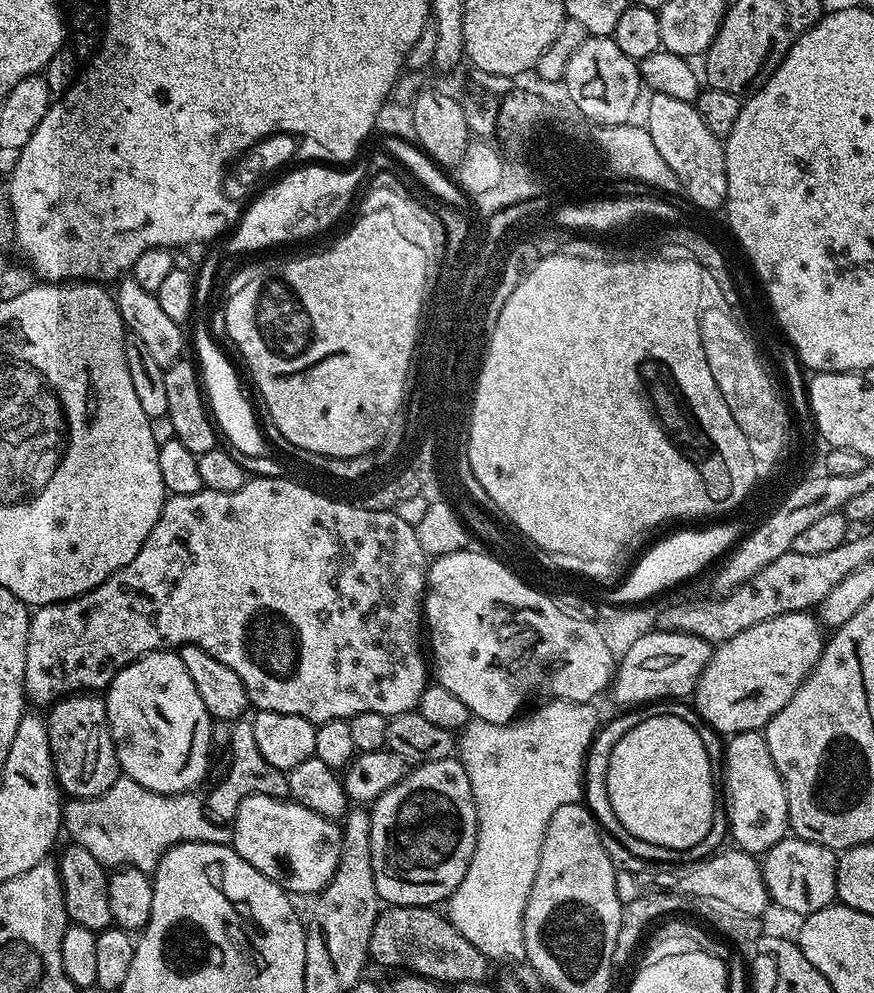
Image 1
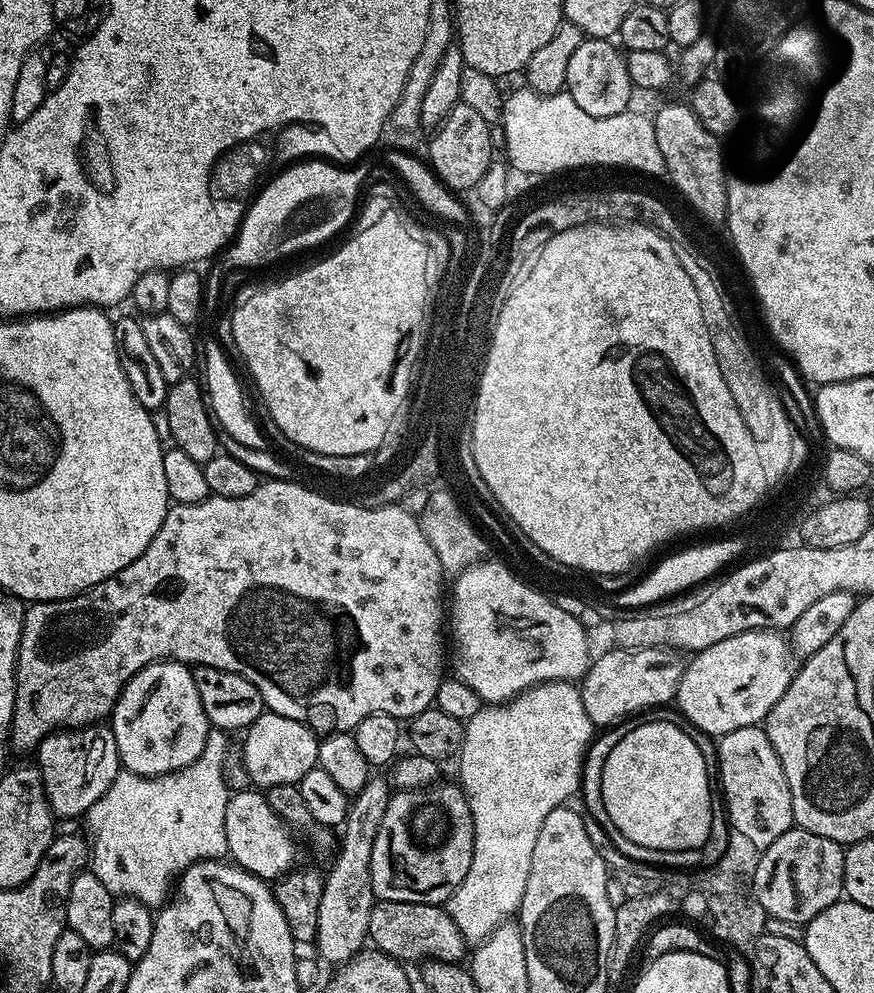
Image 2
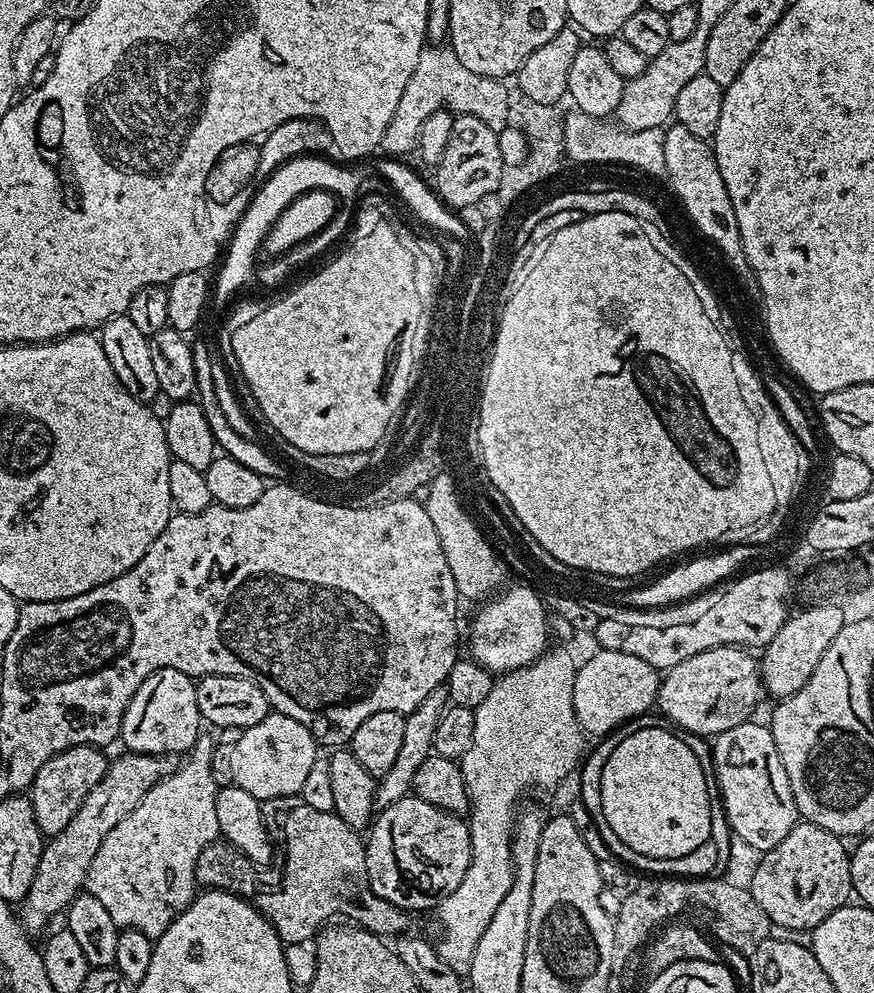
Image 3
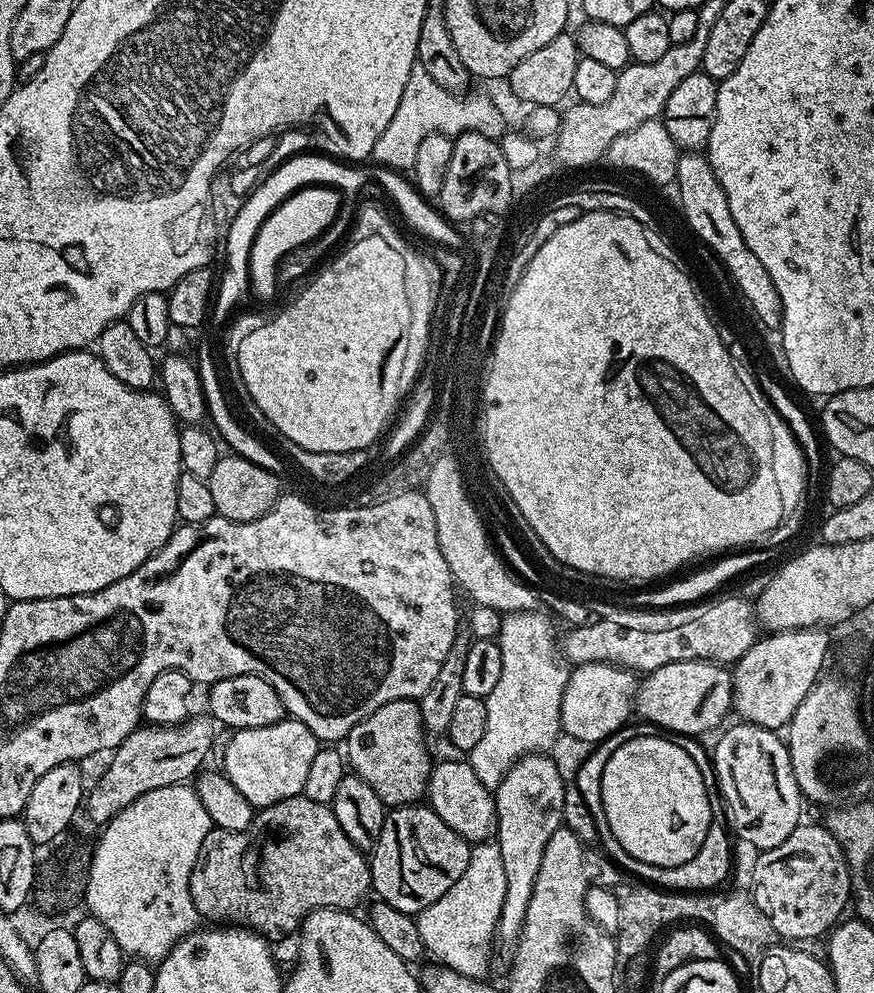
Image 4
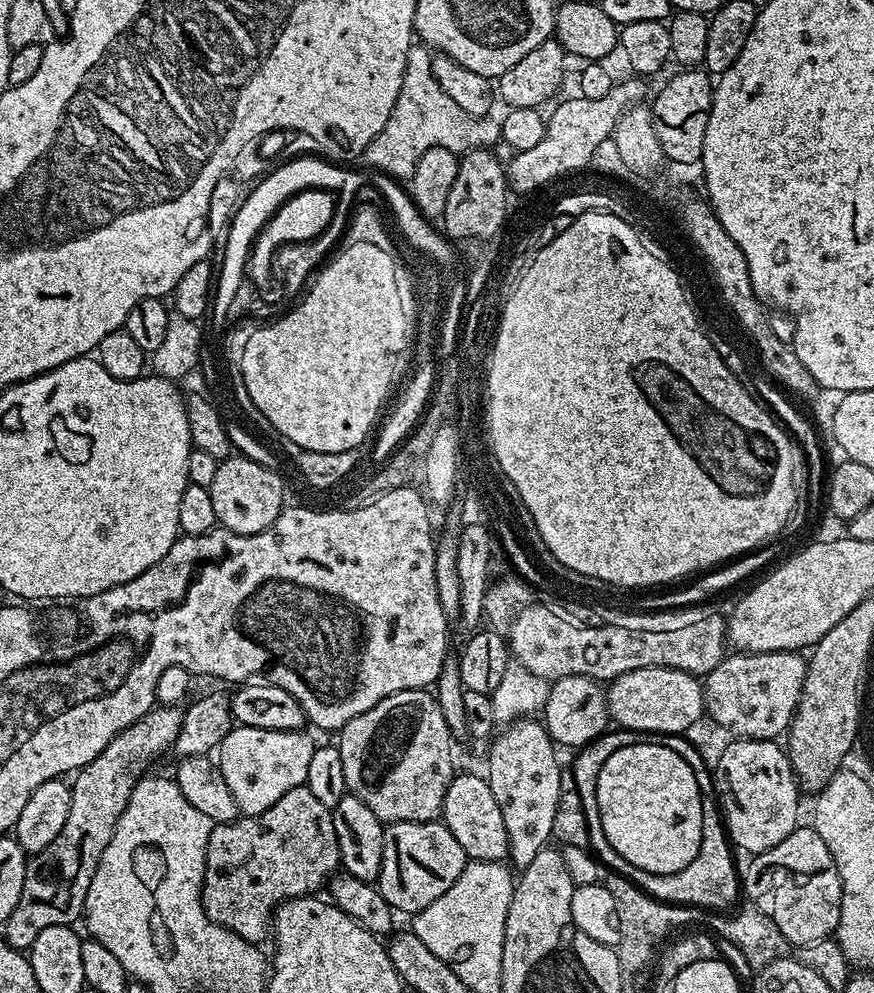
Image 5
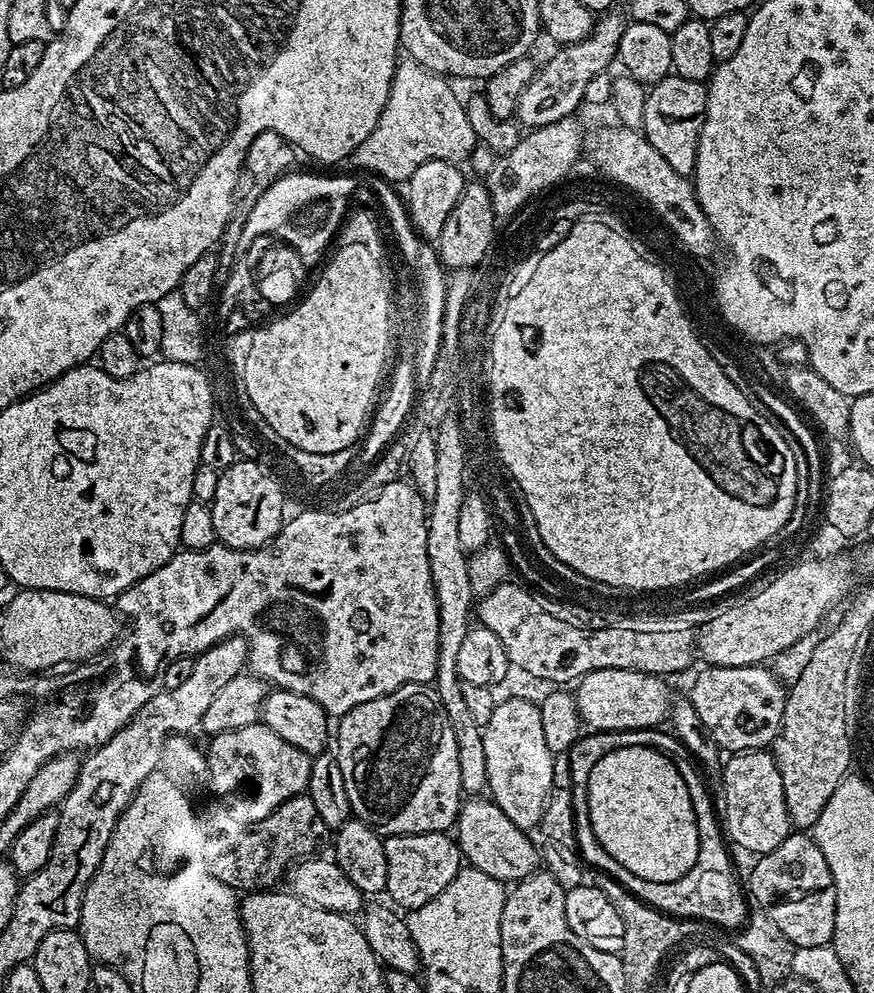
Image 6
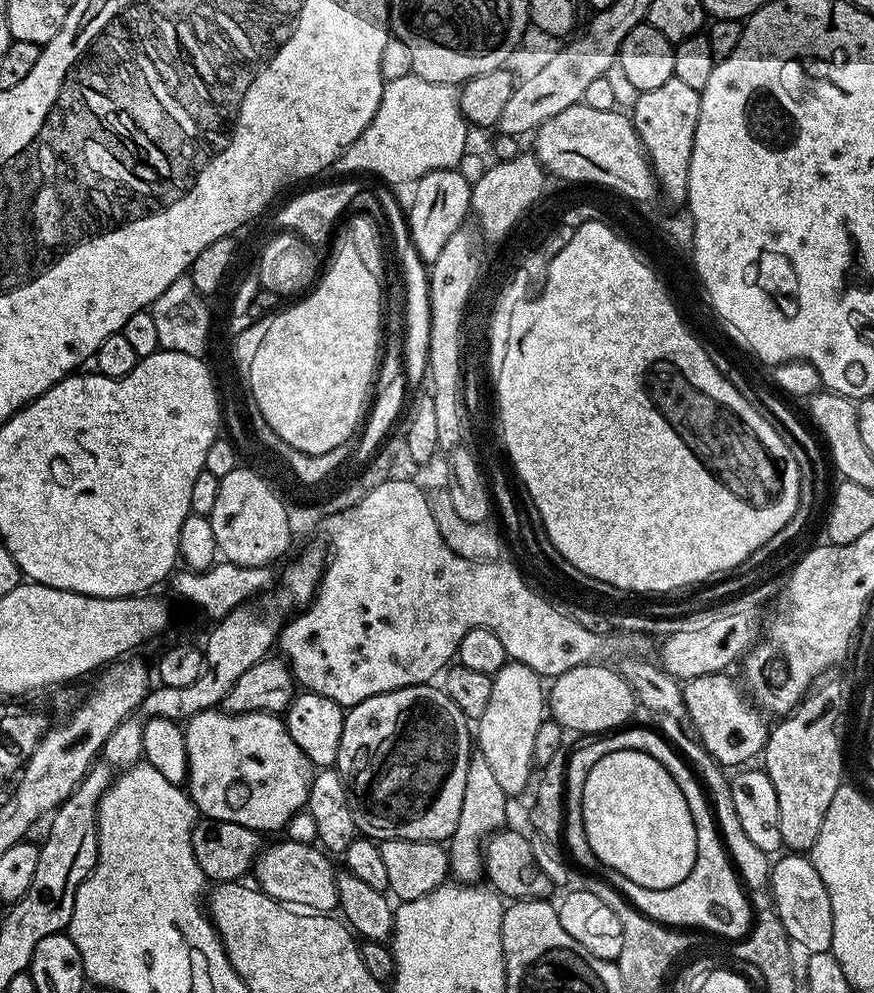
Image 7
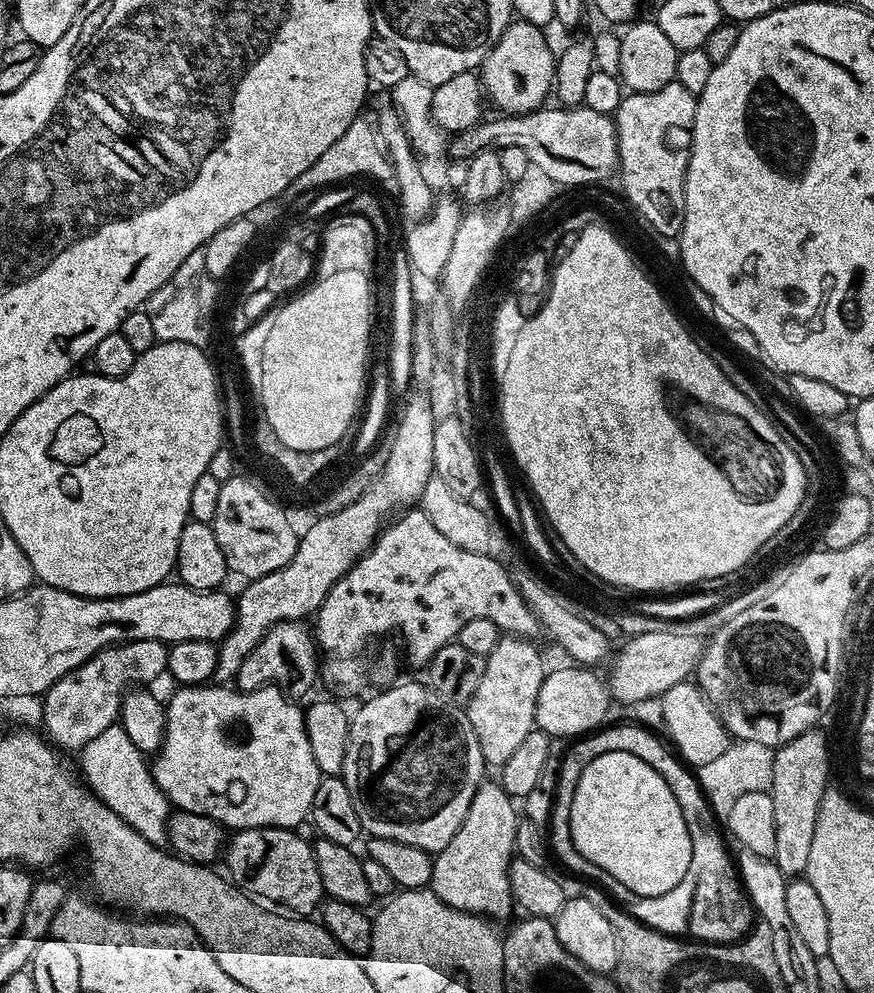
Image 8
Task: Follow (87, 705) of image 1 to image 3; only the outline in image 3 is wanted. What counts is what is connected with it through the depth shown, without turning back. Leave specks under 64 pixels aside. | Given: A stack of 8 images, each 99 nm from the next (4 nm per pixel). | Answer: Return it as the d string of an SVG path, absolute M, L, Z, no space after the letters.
M91 744L67 748L54 754L54 758L47 760L42 770L38 770L30 789L30 799L34 806L34 818L45 837L51 838L66 830L70 818L78 814L78 806L82 806L86 794L90 794L90 790L102 782L110 760L100 752L103 751Z

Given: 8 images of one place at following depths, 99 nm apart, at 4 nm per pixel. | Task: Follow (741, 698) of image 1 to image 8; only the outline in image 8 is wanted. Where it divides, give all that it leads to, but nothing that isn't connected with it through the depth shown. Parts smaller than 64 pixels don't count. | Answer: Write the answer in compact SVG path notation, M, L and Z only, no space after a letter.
M568 667L572 668L556 668L553 672L551 669L538 690L535 727L551 737L580 738L597 731L609 719L610 693L607 683L601 677L599 680L591 667Z

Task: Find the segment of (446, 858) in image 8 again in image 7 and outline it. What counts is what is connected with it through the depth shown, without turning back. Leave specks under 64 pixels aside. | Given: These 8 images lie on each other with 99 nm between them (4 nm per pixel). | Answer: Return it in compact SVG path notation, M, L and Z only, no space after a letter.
M473 751L470 766L466 770L466 794L462 794L462 814L458 814L458 826L447 845L448 871L453 881L476 884L484 876L484 846L489 836L505 827L508 804L510 798L496 781L486 758L480 751Z

